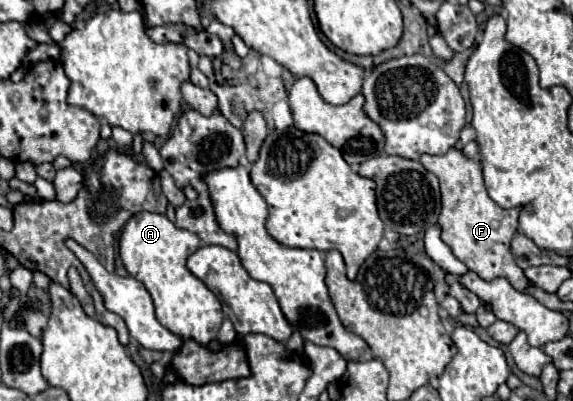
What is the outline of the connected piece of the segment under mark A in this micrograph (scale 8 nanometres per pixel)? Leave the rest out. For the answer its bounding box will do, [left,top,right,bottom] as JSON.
[119,212,223,346]

